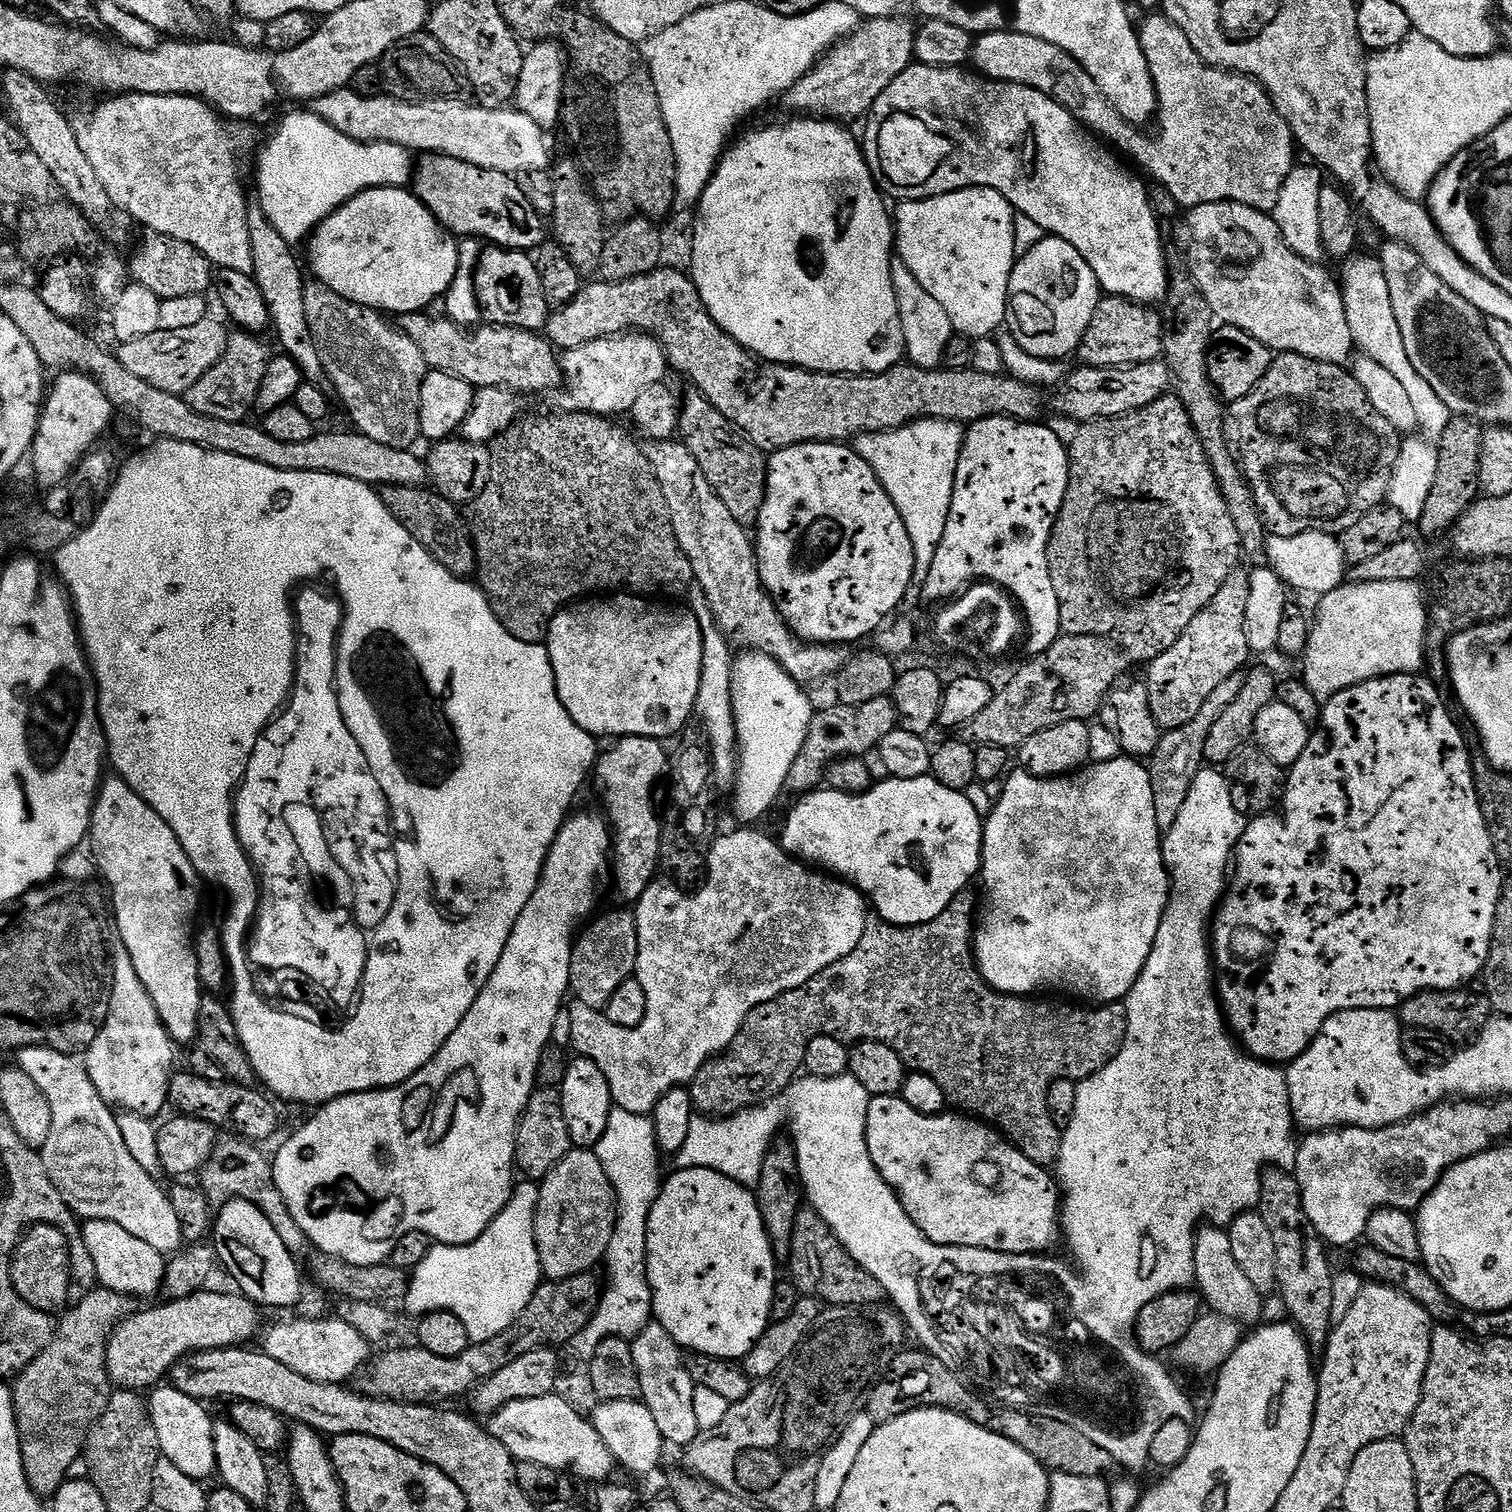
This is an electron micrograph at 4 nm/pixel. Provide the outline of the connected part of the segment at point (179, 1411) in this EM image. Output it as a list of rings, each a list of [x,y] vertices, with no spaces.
[[[171,1386],[155,1387],[149,1393],[146,1403],[150,1422],[154,1430],[158,1430],[163,1459],[174,1462],[174,1466],[178,1466],[178,1470],[185,1474],[190,1474],[190,1478],[207,1481],[207,1476],[216,1472],[216,1451],[212,1437],[214,1420],[208,1417],[207,1407]]]

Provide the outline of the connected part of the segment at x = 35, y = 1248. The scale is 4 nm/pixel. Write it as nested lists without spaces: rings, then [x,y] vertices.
[[[35,1224],[24,1233],[13,1252],[11,1282],[15,1292],[39,1312],[52,1314],[67,1305],[71,1288],[71,1260],[68,1240],[57,1227]]]

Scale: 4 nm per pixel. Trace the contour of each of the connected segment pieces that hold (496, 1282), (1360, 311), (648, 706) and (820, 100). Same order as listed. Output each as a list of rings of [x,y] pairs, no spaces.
[[[524,1182],[512,1193],[510,1202],[486,1226],[484,1233],[474,1242],[469,1244],[436,1244],[422,1258],[422,1262],[411,1273],[408,1281],[408,1292],[405,1294],[402,1307],[412,1315],[419,1318],[437,1312],[438,1310],[450,1310],[450,1314],[456,1315],[466,1325],[466,1334],[474,1342],[486,1342],[486,1338],[494,1338],[494,1334],[502,1334],[506,1326],[510,1326],[526,1310],[530,1298],[536,1293],[536,1287],[542,1283],[540,1271],[540,1255],[536,1245],[534,1234],[534,1222],[538,1210],[538,1198],[540,1186],[536,1182]]]
[[[1355,253],[1343,263],[1344,276],[1340,278],[1346,316],[1352,331],[1355,345],[1371,360],[1385,366],[1390,374],[1398,380],[1410,400],[1414,402],[1414,410],[1418,416],[1418,426],[1421,431],[1435,435],[1445,424],[1452,421],[1454,413],[1434,394],[1434,388],[1414,369],[1414,364],[1407,357],[1406,348],[1402,341],[1402,332],[1398,327],[1394,306],[1391,305],[1390,288],[1387,285],[1385,271],[1377,257]]]
[[[608,594],[603,598],[584,598],[579,602],[573,602],[557,614],[548,627],[548,639],[546,647],[548,657],[554,670],[554,682],[558,690],[558,698],[562,706],[566,706],[566,714],[574,718],[582,730],[589,732],[591,736],[603,738],[612,736],[649,736],[658,741],[663,741],[664,736],[672,736],[684,728],[684,723],[693,719],[696,710],[696,699],[700,689],[700,675],[702,674],[702,630],[698,626],[698,618],[687,607],[663,608],[663,603],[653,602],[651,599],[635,594]]]
[[[878,16],[868,18],[851,36],[828,49],[820,60],[790,90],[784,93],[782,103],[792,114],[807,114],[812,118],[827,118],[849,122],[867,117],[878,94],[913,63],[916,54],[915,23],[904,17]]]

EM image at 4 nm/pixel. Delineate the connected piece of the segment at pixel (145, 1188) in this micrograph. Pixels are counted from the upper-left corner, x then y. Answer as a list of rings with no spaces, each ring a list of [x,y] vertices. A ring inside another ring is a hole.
[[[22,1048],[15,1053],[15,1067],[21,1068],[26,1074],[30,1074],[30,1079],[34,1081],[34,1086],[38,1086],[38,1090],[42,1090],[42,1094],[46,1094],[46,1102],[50,1102],[50,1138],[46,1138],[46,1146],[42,1149],[44,1157],[44,1165],[46,1166],[46,1174],[50,1174],[50,1182],[54,1182],[54,1190],[58,1190],[58,1194],[62,1194],[62,1202],[66,1202],[66,1206],[81,1221],[89,1220],[105,1220],[106,1222],[114,1222],[118,1226],[122,1226],[122,1230],[134,1234],[134,1238],[142,1238],[142,1242],[147,1242],[149,1246],[154,1246],[154,1250],[165,1254],[176,1254],[181,1251],[182,1245],[185,1243],[182,1234],[182,1226],[178,1226],[178,1217],[174,1214],[174,1206],[170,1206],[170,1198],[165,1189],[160,1189],[161,1181],[151,1177],[143,1170],[133,1155],[127,1150],[126,1144],[123,1142],[121,1130],[118,1128],[116,1121],[117,1113],[109,1106],[107,1102],[98,1094],[98,1090],[94,1086],[94,1082],[90,1082],[90,1074],[87,1067],[83,1063],[79,1064],[76,1056],[67,1056],[58,1050],[50,1050],[49,1048]]]

